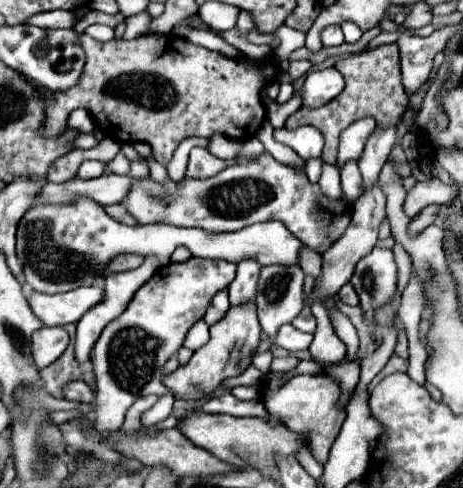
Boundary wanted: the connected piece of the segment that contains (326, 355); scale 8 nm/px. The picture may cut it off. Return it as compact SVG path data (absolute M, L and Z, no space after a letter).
M314 300L310 304L312 308L312 314L318 322L318 328L314 332L314 340L310 344L310 354L314 360L322 362L322 364L336 364L340 360L344 360L346 356L346 346L344 342L336 336L332 324L330 324L330 318L328 318L328 312L324 308L322 302Z

